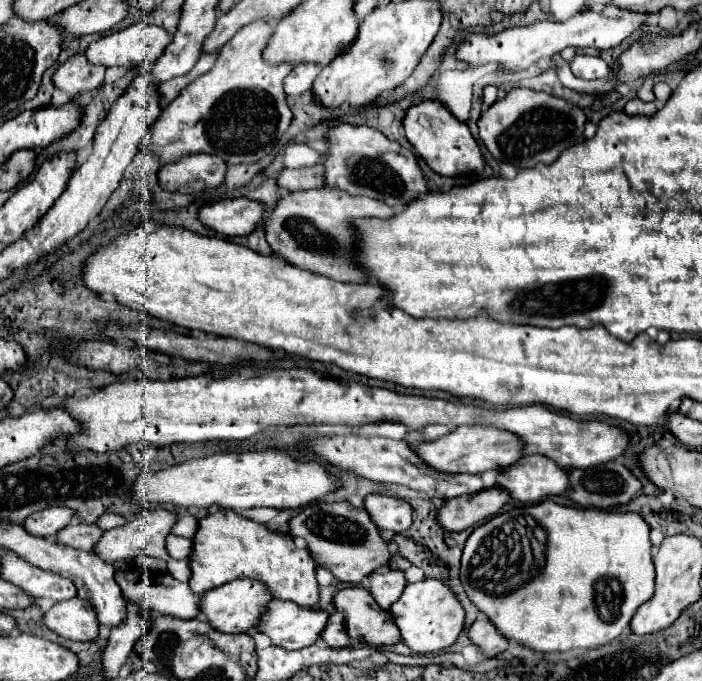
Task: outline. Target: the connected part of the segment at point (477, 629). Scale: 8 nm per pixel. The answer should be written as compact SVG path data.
M478 614L476 622L470 626L470 640L488 656L498 656L506 652L508 648L508 638L504 638L492 622L488 622L486 614Z

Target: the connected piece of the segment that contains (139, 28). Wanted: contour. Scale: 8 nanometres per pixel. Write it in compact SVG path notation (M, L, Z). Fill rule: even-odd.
M136 22L124 30L118 30L114 34L108 34L100 38L98 42L92 42L86 50L86 56L92 64L104 64L104 66L134 66L144 62L156 62L160 54L166 50L166 46L172 42L172 34L168 34L164 28L150 24L150 22Z

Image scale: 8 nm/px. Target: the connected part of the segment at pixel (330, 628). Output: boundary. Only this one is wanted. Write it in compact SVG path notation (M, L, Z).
M338 612L332 614L330 624L322 632L322 638L324 638L324 642L330 648L346 648L346 646L352 646L352 638L350 638L348 630L344 630L344 616L342 614L338 614Z

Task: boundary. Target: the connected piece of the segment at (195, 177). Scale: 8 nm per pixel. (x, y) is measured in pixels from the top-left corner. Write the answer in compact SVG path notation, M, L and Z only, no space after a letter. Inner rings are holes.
M186 154L182 160L170 162L158 170L158 182L168 192L200 192L204 188L216 188L222 184L226 164L214 154Z

